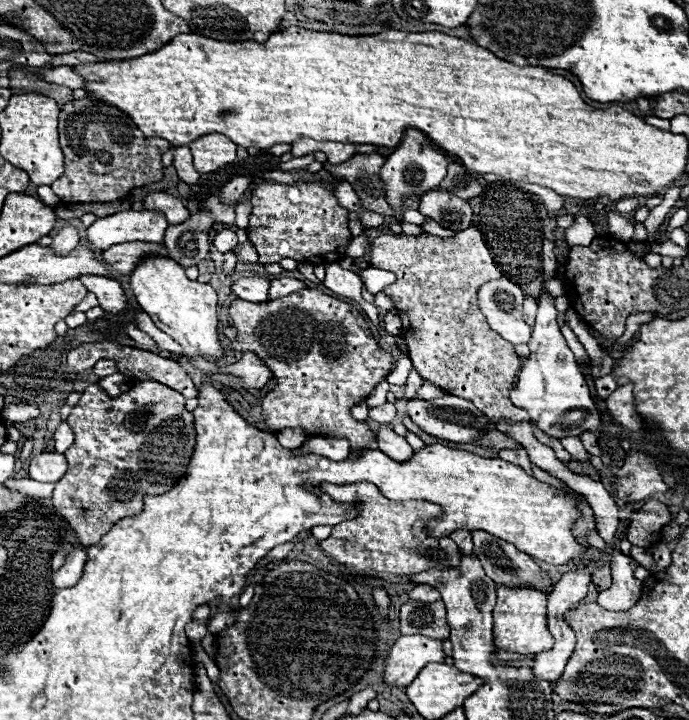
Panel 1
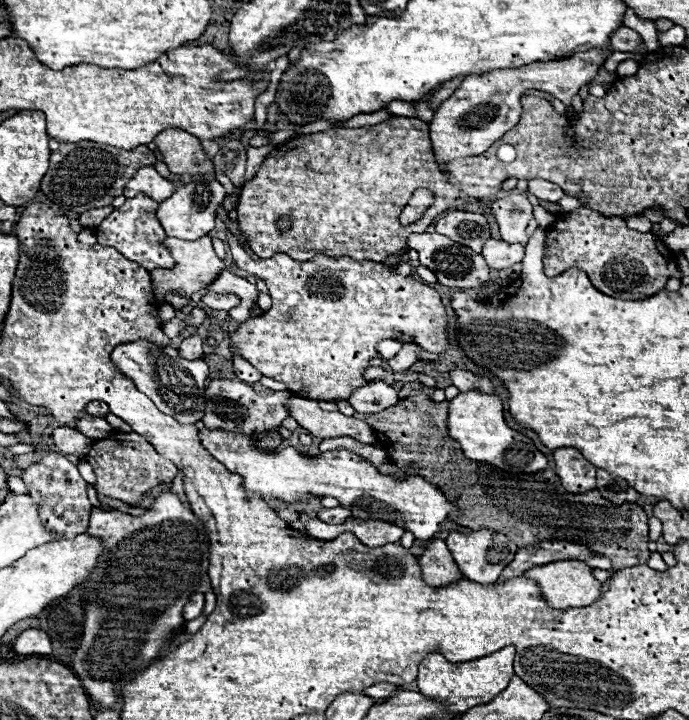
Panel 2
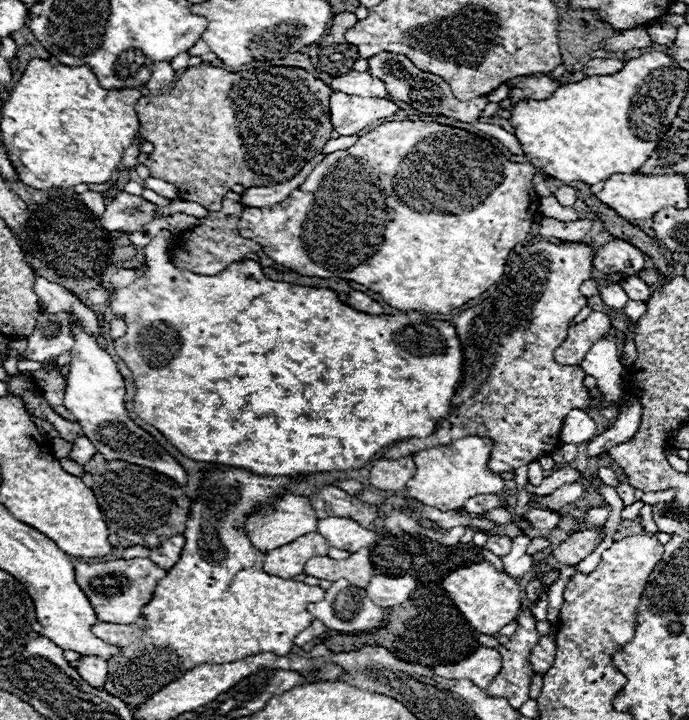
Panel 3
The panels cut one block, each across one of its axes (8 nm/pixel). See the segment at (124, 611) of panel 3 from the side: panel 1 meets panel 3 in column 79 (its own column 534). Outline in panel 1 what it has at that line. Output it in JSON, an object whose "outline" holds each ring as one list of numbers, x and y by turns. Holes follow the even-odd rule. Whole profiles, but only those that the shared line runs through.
{"outline":[[482,530,472,532,474,556,482,562,486,574,504,586,536,586,550,590,552,582,546,572,524,552,516,550,510,542,494,538]]}

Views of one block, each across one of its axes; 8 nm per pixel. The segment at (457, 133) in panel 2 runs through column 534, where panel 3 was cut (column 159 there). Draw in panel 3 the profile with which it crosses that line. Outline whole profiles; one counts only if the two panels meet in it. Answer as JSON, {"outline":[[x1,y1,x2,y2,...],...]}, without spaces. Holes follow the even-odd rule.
{"outline":[[158,62,156,70,152,72,152,78,146,82,148,90,160,90,168,84,172,84,176,78,176,72,172,70,172,66,168,62]]}

